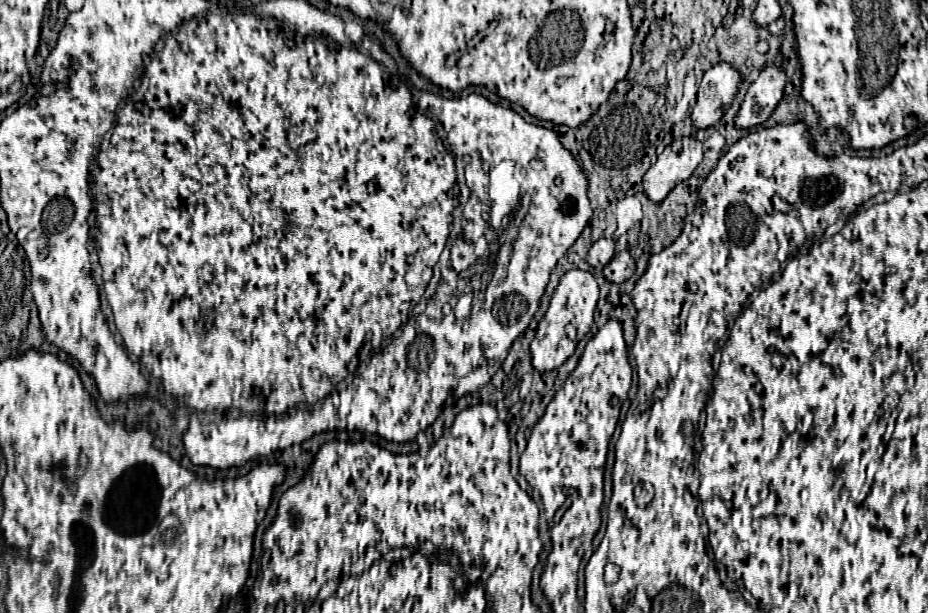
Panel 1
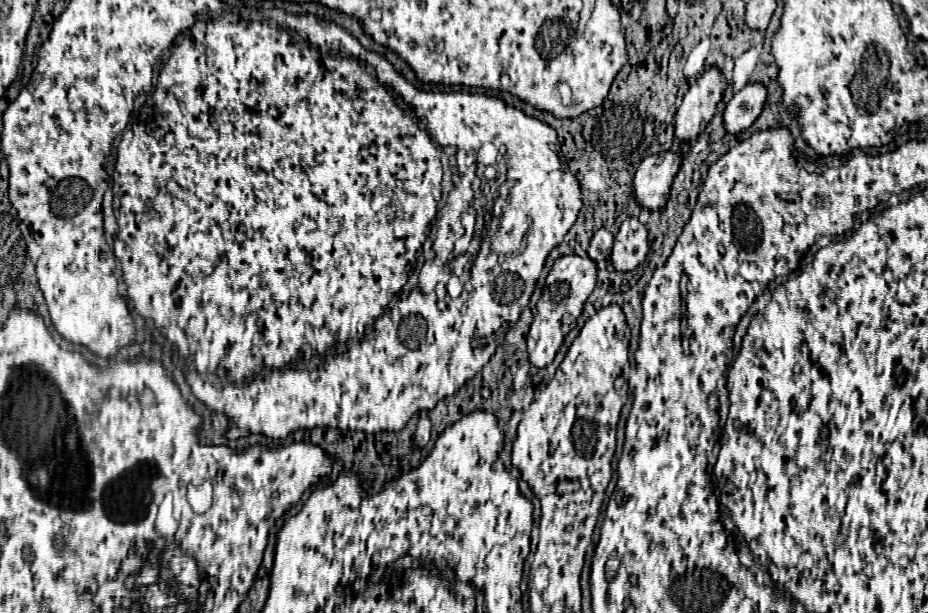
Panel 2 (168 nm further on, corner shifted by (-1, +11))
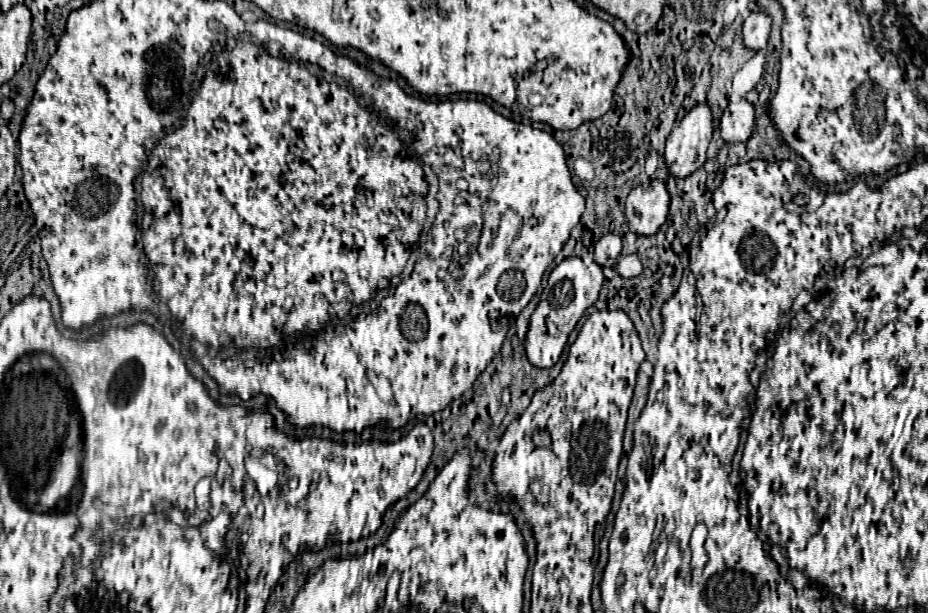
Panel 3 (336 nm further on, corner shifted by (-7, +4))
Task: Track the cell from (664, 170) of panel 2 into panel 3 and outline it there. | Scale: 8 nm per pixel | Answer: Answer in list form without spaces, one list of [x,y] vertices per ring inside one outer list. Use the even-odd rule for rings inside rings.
[[[650,179],[630,191],[626,199],[626,219],[638,235],[654,235],[666,221],[670,209],[670,193],[666,183]]]

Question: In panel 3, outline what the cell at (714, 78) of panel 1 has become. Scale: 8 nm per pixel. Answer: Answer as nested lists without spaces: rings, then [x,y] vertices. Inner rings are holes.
[[[710,103],[694,105],[684,119],[672,129],[666,141],[664,161],[676,177],[686,177],[706,161],[706,149],[712,141],[712,107]]]

